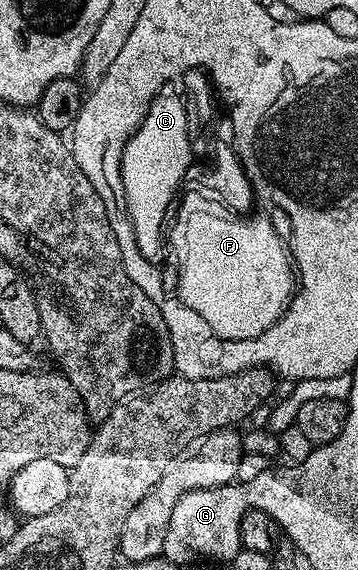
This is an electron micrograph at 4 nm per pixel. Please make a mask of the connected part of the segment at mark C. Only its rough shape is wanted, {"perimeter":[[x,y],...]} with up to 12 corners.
{"perimeter":[[154,89],[118,181],[139,257],[194,155],[192,91]]}

